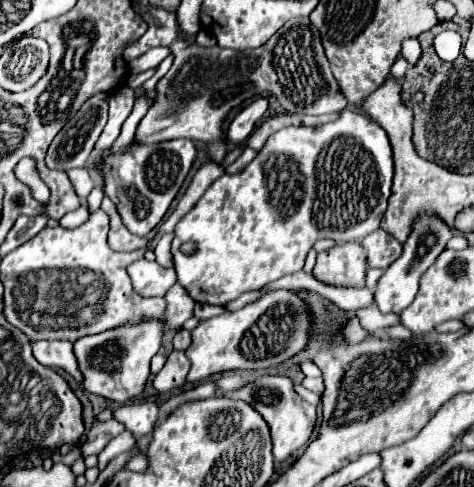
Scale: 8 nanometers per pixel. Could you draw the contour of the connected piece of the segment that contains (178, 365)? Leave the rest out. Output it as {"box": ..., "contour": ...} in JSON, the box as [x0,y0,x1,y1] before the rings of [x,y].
{"box":[152,351,190,393],"contour":[[[172,351],[170,357],[168,357],[168,361],[166,361],[166,365],[164,365],[164,369],[154,377],[152,385],[160,393],[170,391],[174,387],[184,385],[188,371],[190,371],[188,357],[182,351]]]}

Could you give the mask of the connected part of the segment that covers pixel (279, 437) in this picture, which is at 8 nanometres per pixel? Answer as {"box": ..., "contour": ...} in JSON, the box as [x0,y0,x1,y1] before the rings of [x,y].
{"box":[228,375,316,461],"contour":[[[258,375],[250,377],[244,387],[236,389],[228,397],[232,399],[242,399],[250,403],[268,423],[270,433],[272,433],[272,443],[274,443],[274,461],[284,461],[290,457],[294,451],[298,451],[302,445],[306,445],[312,437],[314,423],[316,423],[316,407],[300,399],[292,387],[292,381],[282,375]]]}

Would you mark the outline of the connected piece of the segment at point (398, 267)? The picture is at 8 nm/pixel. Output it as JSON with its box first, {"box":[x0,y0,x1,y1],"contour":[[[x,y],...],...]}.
{"box":[374,217,452,313],"contour":[[[420,217],[412,237],[408,237],[408,241],[404,243],[402,255],[386,269],[386,273],[378,281],[378,291],[374,299],[382,313],[402,313],[414,301],[418,293],[420,277],[436,261],[436,257],[446,249],[446,243],[450,237],[452,237],[452,231],[442,221],[436,221],[434,217]]]}

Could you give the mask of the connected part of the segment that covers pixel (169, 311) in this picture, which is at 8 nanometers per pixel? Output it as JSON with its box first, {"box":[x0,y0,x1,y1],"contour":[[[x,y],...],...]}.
{"box":[164,283,194,329],"contour":[[[176,283],[168,293],[166,293],[166,315],[164,315],[164,321],[168,327],[174,327],[174,329],[180,329],[182,323],[186,319],[192,317],[192,309],[194,309],[194,301],[192,297],[188,297],[188,293],[184,293],[182,285]]]}

